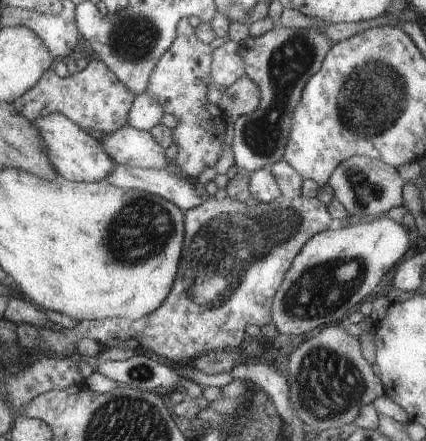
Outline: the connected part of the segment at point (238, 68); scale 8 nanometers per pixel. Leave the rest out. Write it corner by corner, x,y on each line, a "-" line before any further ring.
230,41
212,51
211,80
217,88
227,89
245,76
245,62
239,54
239,43

